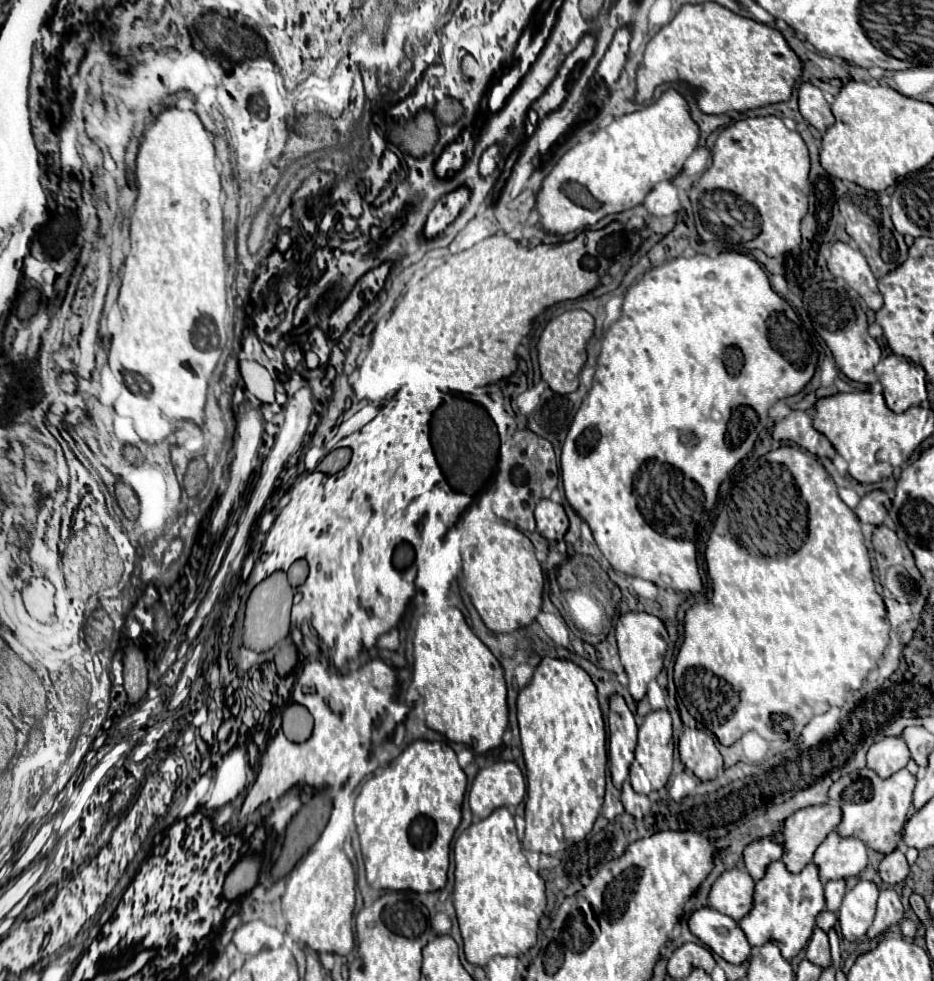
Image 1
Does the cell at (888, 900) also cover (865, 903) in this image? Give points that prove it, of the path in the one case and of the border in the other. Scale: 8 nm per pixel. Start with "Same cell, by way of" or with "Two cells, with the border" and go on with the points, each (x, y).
Two cells, with the border (866, 938), (867, 931), (869, 930), (869, 927), (873, 924), (876, 915), (876, 904), (878, 901), (880, 891)

